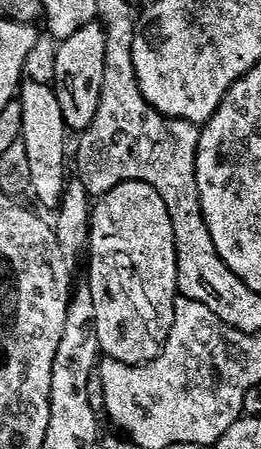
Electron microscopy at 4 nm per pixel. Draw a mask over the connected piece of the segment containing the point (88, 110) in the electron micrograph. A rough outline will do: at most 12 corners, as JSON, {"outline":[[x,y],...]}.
{"outline":[[101,23],[63,39],[54,87],[69,131],[87,130],[107,62]]}

